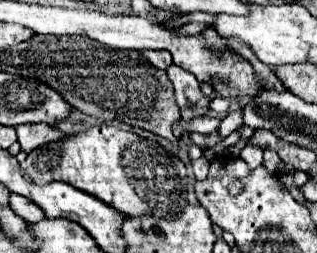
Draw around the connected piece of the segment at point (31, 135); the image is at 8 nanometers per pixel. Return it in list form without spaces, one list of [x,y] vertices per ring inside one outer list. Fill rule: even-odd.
[[[22,124],[16,128],[16,134],[26,154],[46,142],[56,142],[58,138],[64,138],[64,134],[58,128],[46,126],[46,124]]]

